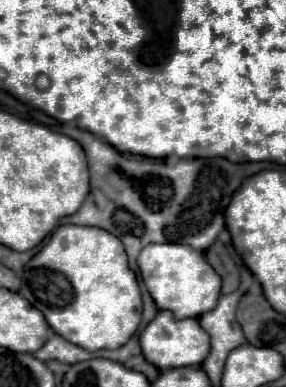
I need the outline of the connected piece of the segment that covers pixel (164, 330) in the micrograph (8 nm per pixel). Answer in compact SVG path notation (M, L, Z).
M159 310L157 316L145 326L145 330L139 336L139 344L141 344L145 360L157 366L159 370L181 368L181 366L199 366L209 352L207 332L199 328L197 320L175 320L171 312L163 312L163 310Z

